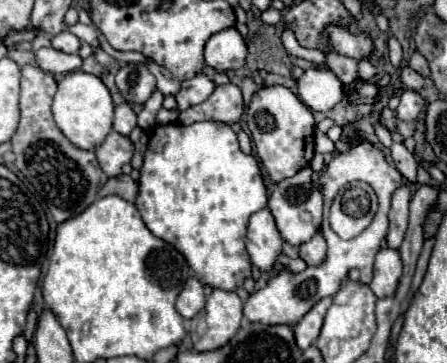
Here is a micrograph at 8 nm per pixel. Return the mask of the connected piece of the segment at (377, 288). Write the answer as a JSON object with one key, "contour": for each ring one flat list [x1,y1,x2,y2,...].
{"contour":[[382,248,374,260,374,278,370,284,372,292,378,298,392,296,396,292,400,276,402,276,400,252,394,248]]}

